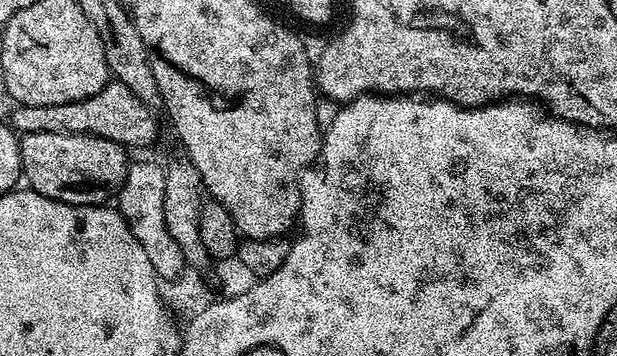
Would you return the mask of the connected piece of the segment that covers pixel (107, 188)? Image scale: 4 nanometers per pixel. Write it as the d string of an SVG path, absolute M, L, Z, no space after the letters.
M23 134L20 142L20 166L27 187L46 198L61 200L67 204L104 204L107 196L115 197L124 185L126 159L125 145L86 134Z

